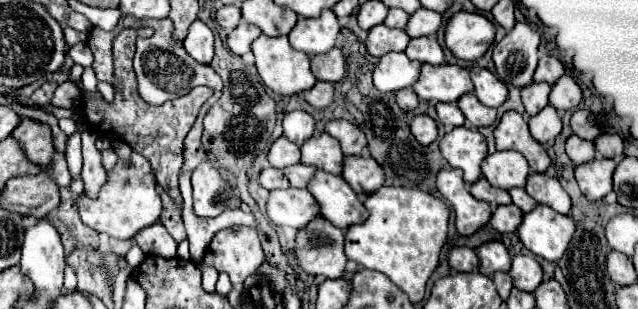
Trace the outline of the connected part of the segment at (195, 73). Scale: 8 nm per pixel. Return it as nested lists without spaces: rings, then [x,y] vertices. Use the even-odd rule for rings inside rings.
[[[169,18],[141,20],[139,24],[155,30],[155,34],[151,38],[137,40],[137,52],[135,52],[135,74],[137,74],[137,82],[139,82],[139,94],[147,104],[161,106],[167,100],[185,96],[189,92],[189,88],[195,88],[195,86],[209,86],[213,90],[223,90],[223,82],[221,82],[219,74],[211,66],[197,64],[193,58],[189,58],[189,54],[181,46],[181,42],[175,42],[171,38],[173,22]],[[149,40],[153,40],[151,44],[163,52],[153,52],[153,46],[149,44]]]

